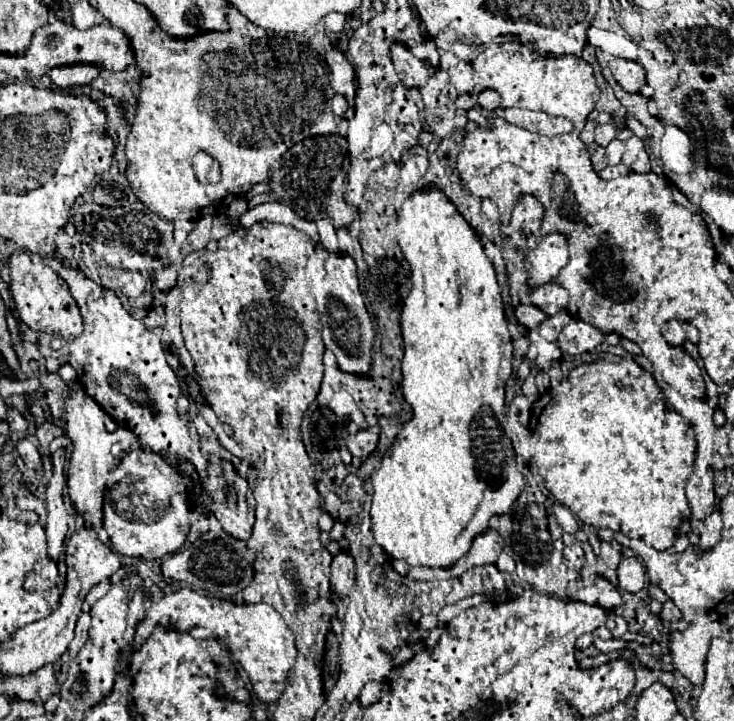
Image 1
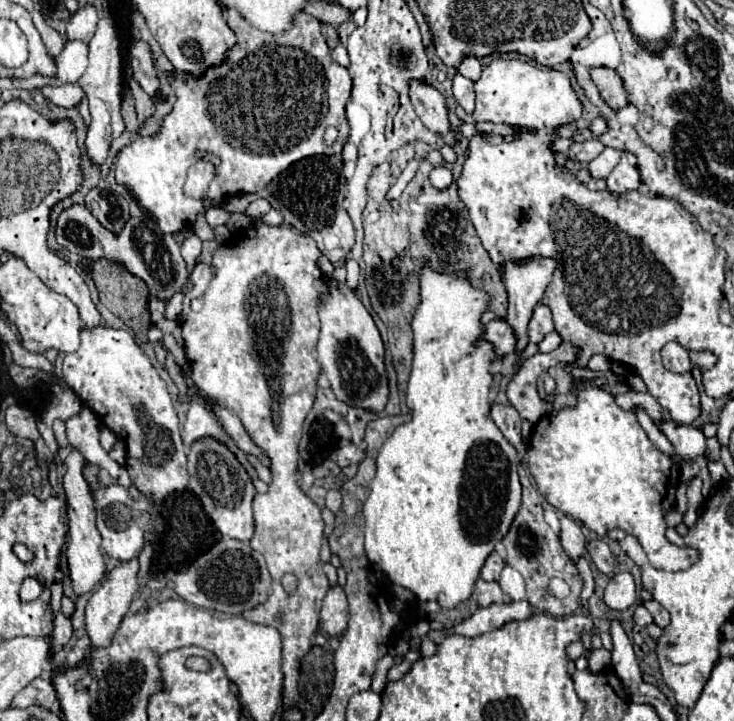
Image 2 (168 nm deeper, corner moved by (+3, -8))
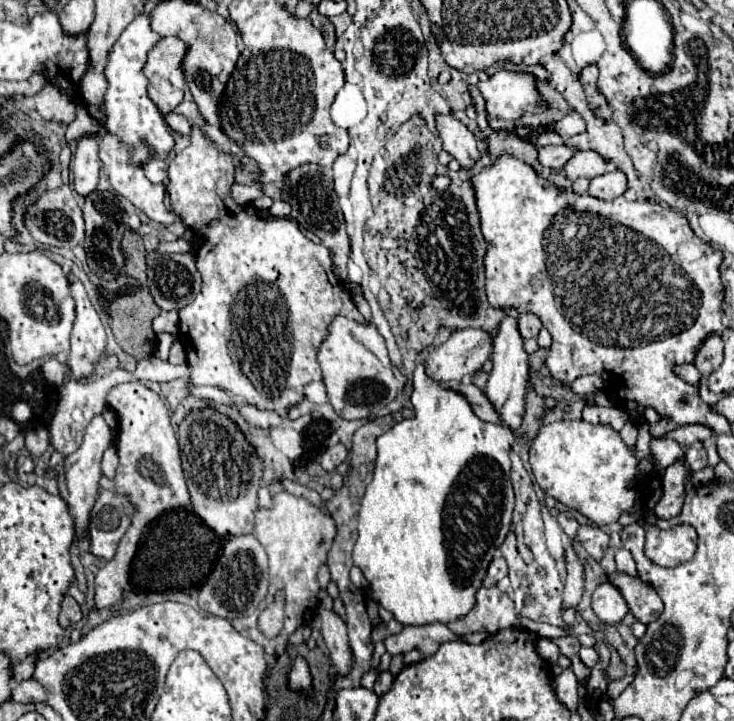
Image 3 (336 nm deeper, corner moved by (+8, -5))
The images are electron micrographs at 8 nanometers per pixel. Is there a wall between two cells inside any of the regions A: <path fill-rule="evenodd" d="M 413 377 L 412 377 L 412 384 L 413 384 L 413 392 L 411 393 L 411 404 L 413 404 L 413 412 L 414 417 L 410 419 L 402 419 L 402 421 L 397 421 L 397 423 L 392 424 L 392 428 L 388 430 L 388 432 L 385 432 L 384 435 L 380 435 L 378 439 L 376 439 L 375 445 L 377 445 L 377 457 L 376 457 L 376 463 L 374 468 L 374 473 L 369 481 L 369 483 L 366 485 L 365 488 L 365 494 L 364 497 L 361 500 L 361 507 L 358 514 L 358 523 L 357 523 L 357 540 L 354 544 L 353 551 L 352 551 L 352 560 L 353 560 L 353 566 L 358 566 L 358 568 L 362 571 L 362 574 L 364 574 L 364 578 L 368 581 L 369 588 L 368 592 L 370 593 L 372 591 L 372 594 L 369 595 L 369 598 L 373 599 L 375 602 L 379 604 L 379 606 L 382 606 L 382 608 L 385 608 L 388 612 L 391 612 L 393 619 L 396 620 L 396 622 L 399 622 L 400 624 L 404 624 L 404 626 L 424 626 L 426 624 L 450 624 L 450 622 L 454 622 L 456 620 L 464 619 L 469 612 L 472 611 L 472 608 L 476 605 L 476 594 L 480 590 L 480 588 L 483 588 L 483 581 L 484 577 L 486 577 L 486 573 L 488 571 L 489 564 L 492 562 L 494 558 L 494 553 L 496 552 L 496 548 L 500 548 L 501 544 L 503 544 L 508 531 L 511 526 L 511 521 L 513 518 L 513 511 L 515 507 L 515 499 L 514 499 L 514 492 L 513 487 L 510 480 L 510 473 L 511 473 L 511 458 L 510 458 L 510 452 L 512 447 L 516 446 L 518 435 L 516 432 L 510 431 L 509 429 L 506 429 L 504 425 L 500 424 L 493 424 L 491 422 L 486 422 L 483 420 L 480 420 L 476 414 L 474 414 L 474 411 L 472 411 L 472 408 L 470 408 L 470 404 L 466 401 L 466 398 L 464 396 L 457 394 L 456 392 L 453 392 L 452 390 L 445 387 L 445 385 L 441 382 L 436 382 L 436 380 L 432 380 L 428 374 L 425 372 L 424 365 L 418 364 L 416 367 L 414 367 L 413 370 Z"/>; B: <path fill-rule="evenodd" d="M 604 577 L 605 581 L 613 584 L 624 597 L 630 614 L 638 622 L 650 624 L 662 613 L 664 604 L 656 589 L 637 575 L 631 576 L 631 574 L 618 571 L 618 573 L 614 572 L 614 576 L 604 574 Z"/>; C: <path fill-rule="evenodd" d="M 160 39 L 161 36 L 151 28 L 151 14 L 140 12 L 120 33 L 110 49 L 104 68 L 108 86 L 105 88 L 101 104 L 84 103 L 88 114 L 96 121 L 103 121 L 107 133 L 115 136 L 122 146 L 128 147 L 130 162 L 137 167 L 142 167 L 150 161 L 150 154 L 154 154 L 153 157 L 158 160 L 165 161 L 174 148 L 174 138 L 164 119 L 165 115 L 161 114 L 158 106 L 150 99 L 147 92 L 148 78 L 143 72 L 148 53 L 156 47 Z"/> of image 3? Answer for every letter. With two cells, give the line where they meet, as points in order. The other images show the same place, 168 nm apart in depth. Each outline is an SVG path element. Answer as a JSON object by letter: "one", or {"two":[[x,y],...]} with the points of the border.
{"A":"one","B":"one","C":"one"}

